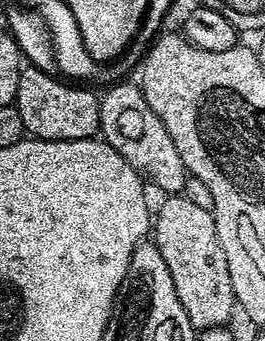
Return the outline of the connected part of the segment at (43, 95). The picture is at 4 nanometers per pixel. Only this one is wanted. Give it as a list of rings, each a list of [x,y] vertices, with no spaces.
[[[33,66],[23,67],[18,79],[16,106],[20,110],[20,118],[24,118],[27,133],[36,140],[88,140],[97,137],[100,132],[100,96],[97,91],[89,92],[86,88],[89,87],[75,86],[57,75],[42,72]]]

